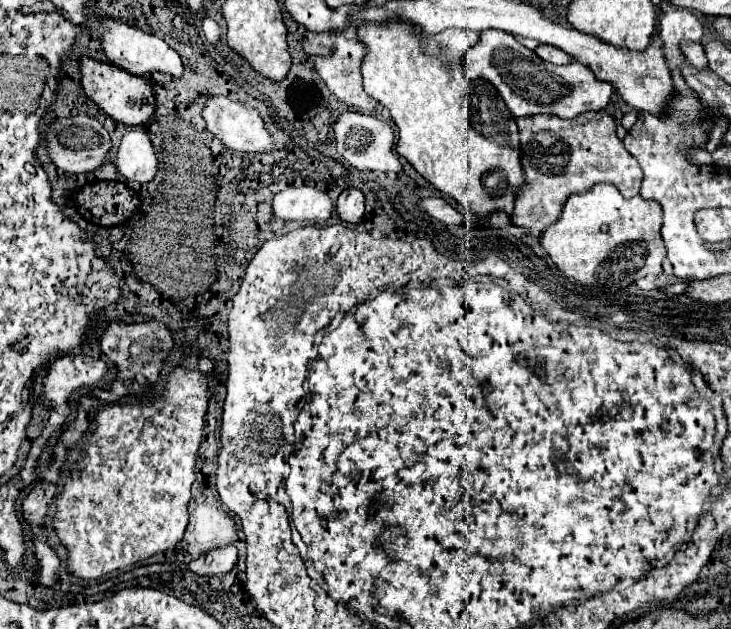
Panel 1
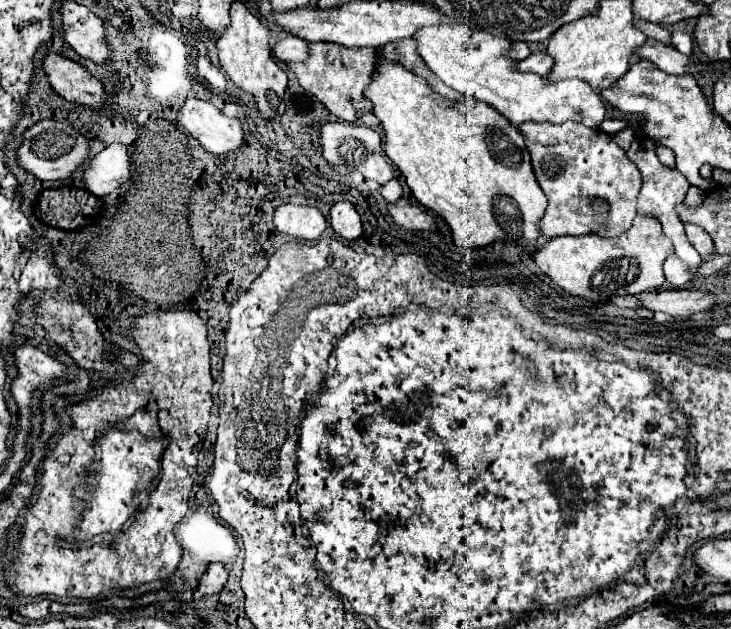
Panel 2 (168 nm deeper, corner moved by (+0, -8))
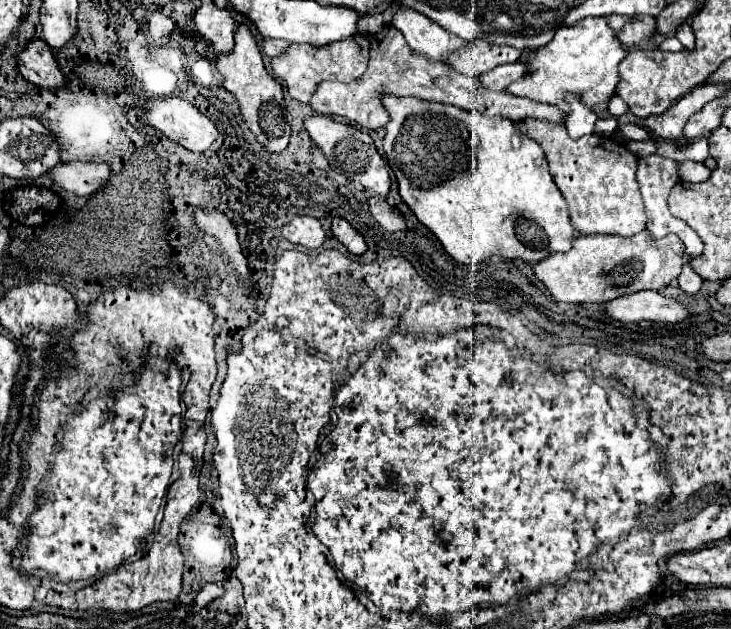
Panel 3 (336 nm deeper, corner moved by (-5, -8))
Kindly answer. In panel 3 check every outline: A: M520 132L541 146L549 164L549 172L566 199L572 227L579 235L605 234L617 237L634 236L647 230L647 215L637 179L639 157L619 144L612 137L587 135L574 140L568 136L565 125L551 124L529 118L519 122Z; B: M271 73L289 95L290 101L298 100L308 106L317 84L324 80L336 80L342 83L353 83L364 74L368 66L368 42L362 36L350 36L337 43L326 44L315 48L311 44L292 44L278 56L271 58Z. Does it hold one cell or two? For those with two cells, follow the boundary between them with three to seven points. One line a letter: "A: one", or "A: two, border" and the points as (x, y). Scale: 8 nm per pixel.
A: one
B: one

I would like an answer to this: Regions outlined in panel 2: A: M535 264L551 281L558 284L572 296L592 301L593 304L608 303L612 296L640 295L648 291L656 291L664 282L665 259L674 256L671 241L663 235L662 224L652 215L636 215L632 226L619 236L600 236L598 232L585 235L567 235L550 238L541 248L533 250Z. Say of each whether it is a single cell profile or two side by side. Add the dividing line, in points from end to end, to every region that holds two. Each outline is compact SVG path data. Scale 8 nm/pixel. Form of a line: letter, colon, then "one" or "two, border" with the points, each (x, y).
A: one

